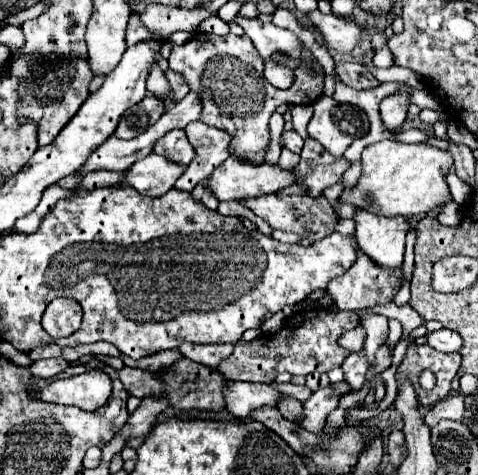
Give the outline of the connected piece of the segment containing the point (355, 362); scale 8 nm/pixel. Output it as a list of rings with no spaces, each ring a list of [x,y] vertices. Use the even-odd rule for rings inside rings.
[[[358,351],[358,353],[348,355],[346,361],[344,361],[344,365],[342,365],[342,369],[344,369],[344,381],[352,387],[352,391],[362,389],[364,375],[366,375],[366,369],[368,369],[364,353]]]

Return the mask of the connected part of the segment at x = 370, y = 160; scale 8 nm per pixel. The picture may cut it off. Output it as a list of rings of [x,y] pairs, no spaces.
[[[378,141],[368,145],[362,153],[362,175],[354,187],[344,187],[340,201],[352,203],[370,213],[380,213],[384,217],[416,217],[426,215],[430,209],[446,203],[450,191],[446,185],[446,175],[454,163],[448,151],[424,145],[424,143],[398,143],[398,141]]]

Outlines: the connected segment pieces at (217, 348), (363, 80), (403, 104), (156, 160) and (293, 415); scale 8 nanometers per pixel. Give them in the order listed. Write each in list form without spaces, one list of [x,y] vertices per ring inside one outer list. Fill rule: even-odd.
[[[182,343],[178,347],[178,351],[202,365],[208,367],[218,367],[220,361],[224,361],[224,357],[230,357],[234,349],[234,343],[222,343],[222,345],[192,345],[192,343]]]
[[[336,63],[336,73],[352,89],[372,89],[380,85],[380,81],[360,63]]]
[[[396,91],[394,95],[386,97],[380,103],[380,115],[382,115],[382,123],[388,131],[398,131],[406,119],[408,113],[408,91]]]
[[[150,153],[126,171],[120,185],[134,187],[140,195],[146,197],[160,197],[174,187],[176,179],[184,173],[184,169],[184,165],[174,165],[166,157]]]
[[[284,397],[284,401],[280,401],[278,409],[280,409],[282,417],[286,417],[292,423],[300,423],[304,419],[304,407],[302,407],[302,403],[292,399],[292,397]]]

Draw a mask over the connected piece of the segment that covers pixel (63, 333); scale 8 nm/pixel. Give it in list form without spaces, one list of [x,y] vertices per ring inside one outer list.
[[[56,297],[44,311],[42,327],[54,337],[68,337],[72,335],[82,321],[82,309],[78,301],[72,301],[70,297]]]

